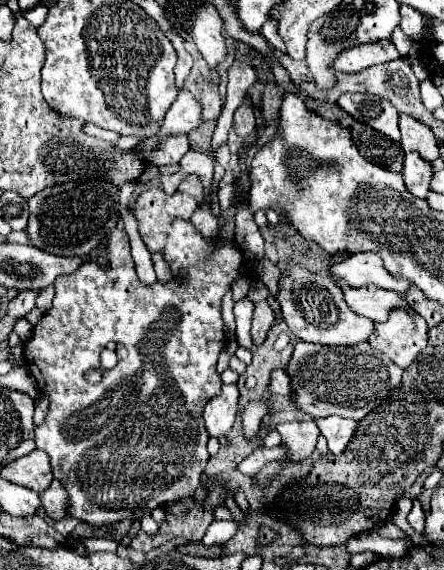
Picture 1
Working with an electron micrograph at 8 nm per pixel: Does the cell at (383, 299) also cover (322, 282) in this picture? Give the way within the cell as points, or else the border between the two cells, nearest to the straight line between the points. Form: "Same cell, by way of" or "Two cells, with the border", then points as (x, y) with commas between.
Two cells, with the border (334, 278), (338, 287), (343, 291), (348, 307), (359, 316), (367, 317), (374, 322)

